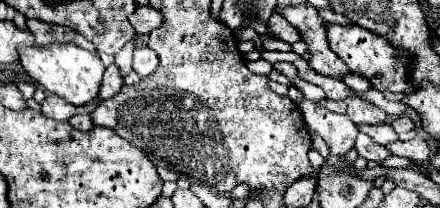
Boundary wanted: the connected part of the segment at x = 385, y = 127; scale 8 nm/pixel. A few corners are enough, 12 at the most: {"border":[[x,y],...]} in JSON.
{"border":[[390,123],[360,125],[380,145],[398,139]]}

